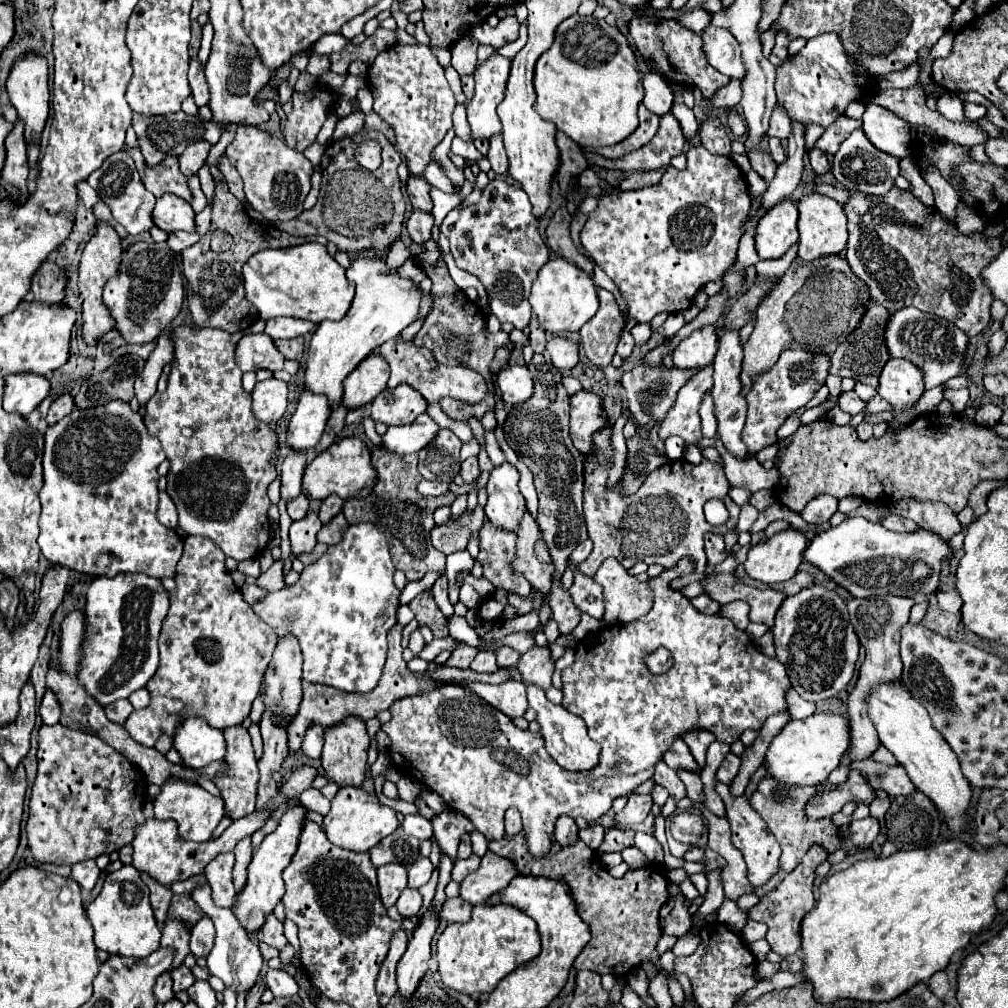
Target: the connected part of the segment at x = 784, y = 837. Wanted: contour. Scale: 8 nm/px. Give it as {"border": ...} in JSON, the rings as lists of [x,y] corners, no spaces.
{"border":[[[764,777],[764,779],[758,783],[758,789],[752,793],[750,805],[752,805],[754,811],[766,821],[768,829],[772,831],[772,835],[776,837],[776,841],[778,841],[780,847],[782,847],[780,869],[778,869],[778,873],[776,873],[766,885],[754,889],[754,893],[756,893],[758,897],[762,897],[762,895],[766,895],[768,891],[772,891],[774,885],[778,885],[778,883],[802,861],[802,857],[806,855],[806,851],[808,851],[814,843],[820,843],[822,847],[826,847],[828,853],[834,853],[836,849],[842,847],[840,837],[838,837],[838,829],[832,825],[830,817],[818,819],[818,821],[810,821],[810,819],[804,815],[804,805],[806,805],[808,797],[814,795],[816,791],[818,791],[816,787],[786,787],[786,785],[780,785],[778,781],[774,781],[772,777]]]}

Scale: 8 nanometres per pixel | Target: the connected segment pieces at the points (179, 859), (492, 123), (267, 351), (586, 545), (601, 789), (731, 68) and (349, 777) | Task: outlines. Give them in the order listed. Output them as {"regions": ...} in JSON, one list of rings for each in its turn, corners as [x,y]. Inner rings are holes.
{"regions":[[[[254,811],[238,821],[232,823],[232,827],[228,827],[220,837],[212,839],[212,841],[206,841],[206,843],[190,843],[190,841],[184,841],[180,835],[178,835],[178,829],[176,829],[176,821],[158,821],[158,819],[148,819],[144,825],[140,825],[136,829],[136,837],[132,841],[132,847],[134,847],[134,861],[132,865],[144,873],[148,873],[152,879],[156,879],[158,883],[170,887],[174,881],[184,881],[192,875],[198,875],[198,873],[204,873],[206,865],[218,857],[220,853],[230,853],[236,843],[240,839],[244,839],[246,835],[258,831],[260,827],[264,825],[264,815],[262,811]]],[[[492,53],[474,73],[476,79],[476,95],[466,105],[468,123],[472,127],[472,135],[476,137],[492,137],[502,131],[496,107],[504,99],[504,89],[510,73],[510,59]]],[[[266,333],[244,335],[236,347],[236,365],[240,371],[256,371],[260,367],[278,371],[284,365],[284,355],[276,349],[272,337]]],[[[586,539],[586,541],[582,541],[582,543],[570,553],[570,559],[576,561],[576,563],[582,563],[582,561],[590,555],[590,551],[592,551],[592,541]]],[[[682,557],[676,567],[664,569],[658,577],[648,579],[654,593],[652,611],[628,625],[606,627],[606,641],[602,641],[600,633],[580,641],[576,645],[574,663],[562,671],[562,705],[582,717],[586,721],[589,737],[600,741],[602,757],[596,769],[584,773],[566,771],[546,753],[540,733],[518,729],[510,717],[490,707],[468,689],[460,689],[452,683],[434,693],[398,699],[390,707],[392,719],[382,725],[382,731],[386,731],[392,741],[390,757],[394,765],[406,773],[408,761],[408,773],[436,791],[450,809],[456,807],[456,811],[464,813],[488,841],[504,839],[504,813],[506,809],[516,807],[522,815],[528,853],[532,853],[532,857],[544,857],[552,847],[554,825],[560,815],[574,819],[582,817],[588,823],[598,821],[598,817],[610,811],[616,797],[634,793],[638,785],[652,777],[656,761],[660,761],[666,749],[672,747],[672,741],[684,733],[690,733],[692,729],[708,729],[716,735],[716,739],[732,745],[746,729],[758,731],[766,717],[786,709],[784,693],[790,687],[786,669],[780,661],[760,653],[746,631],[742,631],[740,637],[740,629],[730,619],[698,611],[690,597],[668,587],[668,579],[690,575],[692,571],[694,561],[690,557]],[[658,647],[666,647],[674,655],[672,669],[662,675],[650,673],[644,663],[648,653],[654,653]]],[[[708,25],[702,33],[704,53],[708,63],[716,67],[720,73],[728,77],[744,77],[744,65],[740,61],[740,45],[736,45],[736,39],[728,29]]],[[[348,717],[344,723],[332,727],[326,731],[326,743],[322,751],[322,769],[324,775],[338,783],[340,787],[360,787],[366,779],[366,751],[370,745],[370,739],[366,735],[366,725],[364,721],[356,717]]]]}

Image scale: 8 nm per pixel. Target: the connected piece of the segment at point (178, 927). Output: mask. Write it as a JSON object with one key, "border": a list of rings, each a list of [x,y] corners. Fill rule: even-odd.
{"border":[[[168,919],[166,921],[166,925],[162,929],[162,943],[160,945],[176,947],[172,969],[178,967],[184,961],[184,957],[190,953],[188,939],[190,939],[190,931],[188,931],[186,921],[180,921],[180,919]]]}

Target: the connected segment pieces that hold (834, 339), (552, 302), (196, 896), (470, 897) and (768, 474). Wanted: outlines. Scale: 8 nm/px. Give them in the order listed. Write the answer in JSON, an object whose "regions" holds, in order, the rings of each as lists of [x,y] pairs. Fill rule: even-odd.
{"regions":[[[[840,253],[836,257],[822,257],[820,261],[800,261],[800,257],[794,259],[790,269],[784,273],[784,277],[766,293],[766,297],[760,301],[758,311],[756,311],[756,325],[754,331],[750,333],[746,345],[744,345],[744,361],[742,361],[742,373],[740,373],[740,383],[742,383],[742,395],[752,389],[752,381],[756,373],[762,373],[764,369],[770,369],[780,353],[784,349],[794,349],[800,347],[798,341],[808,341],[808,351],[812,353],[824,353],[832,355],[840,343],[846,341],[848,333],[856,331],[860,327],[860,321],[866,313],[866,305],[872,301],[868,289],[856,275],[852,273],[846,257]]],[[[554,257],[538,271],[538,277],[532,285],[530,295],[532,313],[536,315],[540,327],[548,333],[562,333],[562,331],[580,331],[588,317],[596,315],[598,309],[598,295],[594,289],[594,281],[576,265],[568,263],[562,257]]],[[[204,885],[204,887],[196,887],[194,893],[192,893],[192,899],[200,905],[200,909],[212,917],[214,921],[214,927],[216,927],[216,941],[214,941],[214,947],[210,951],[210,955],[206,957],[208,959],[208,971],[216,977],[220,977],[224,981],[226,987],[234,989],[238,995],[240,993],[246,993],[254,987],[256,983],[256,977],[262,969],[262,953],[258,949],[256,943],[250,941],[250,937],[246,935],[244,929],[240,929],[240,923],[236,921],[236,917],[232,915],[230,909],[220,909],[212,903],[212,897],[210,897],[210,885]]],[[[488,851],[482,857],[480,867],[460,883],[460,897],[472,905],[478,905],[490,895],[502,891],[514,875],[516,867],[512,861]]],[[[716,435],[714,439],[702,437],[698,441],[700,449],[706,447],[716,447],[718,453],[724,459],[724,465],[728,469],[728,481],[732,487],[744,487],[748,491],[760,491],[760,489],[772,489],[778,483],[778,469],[770,469],[766,471],[762,467],[762,463],[758,463],[754,457],[746,459],[746,461],[738,461],[734,455],[728,453],[728,449],[724,447],[724,443],[720,441],[720,437]]]]}

